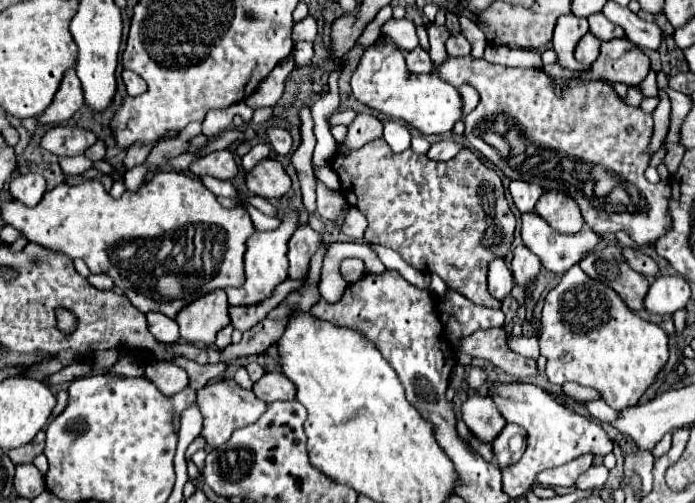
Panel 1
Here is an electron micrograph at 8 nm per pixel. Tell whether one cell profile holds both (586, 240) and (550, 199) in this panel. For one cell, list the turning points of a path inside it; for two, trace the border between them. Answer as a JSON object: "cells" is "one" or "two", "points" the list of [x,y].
{"cells":"two","points":[[535,212],[558,233],[576,234],[586,227]]}

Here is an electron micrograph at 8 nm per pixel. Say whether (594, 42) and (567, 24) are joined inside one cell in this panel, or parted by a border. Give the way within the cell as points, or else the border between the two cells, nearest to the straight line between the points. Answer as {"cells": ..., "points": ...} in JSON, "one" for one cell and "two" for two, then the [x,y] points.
{"cells":"two","points":[[588,67],[576,61],[574,51],[578,41],[581,41],[582,37],[589,32]]}

